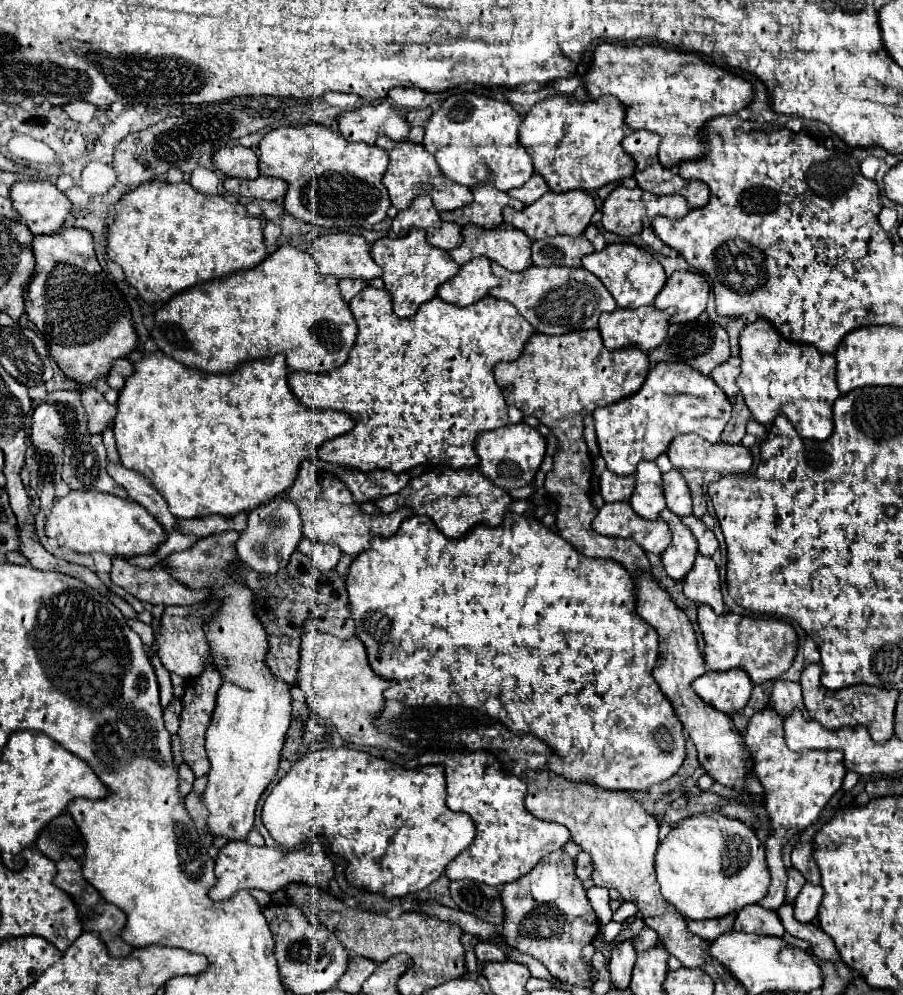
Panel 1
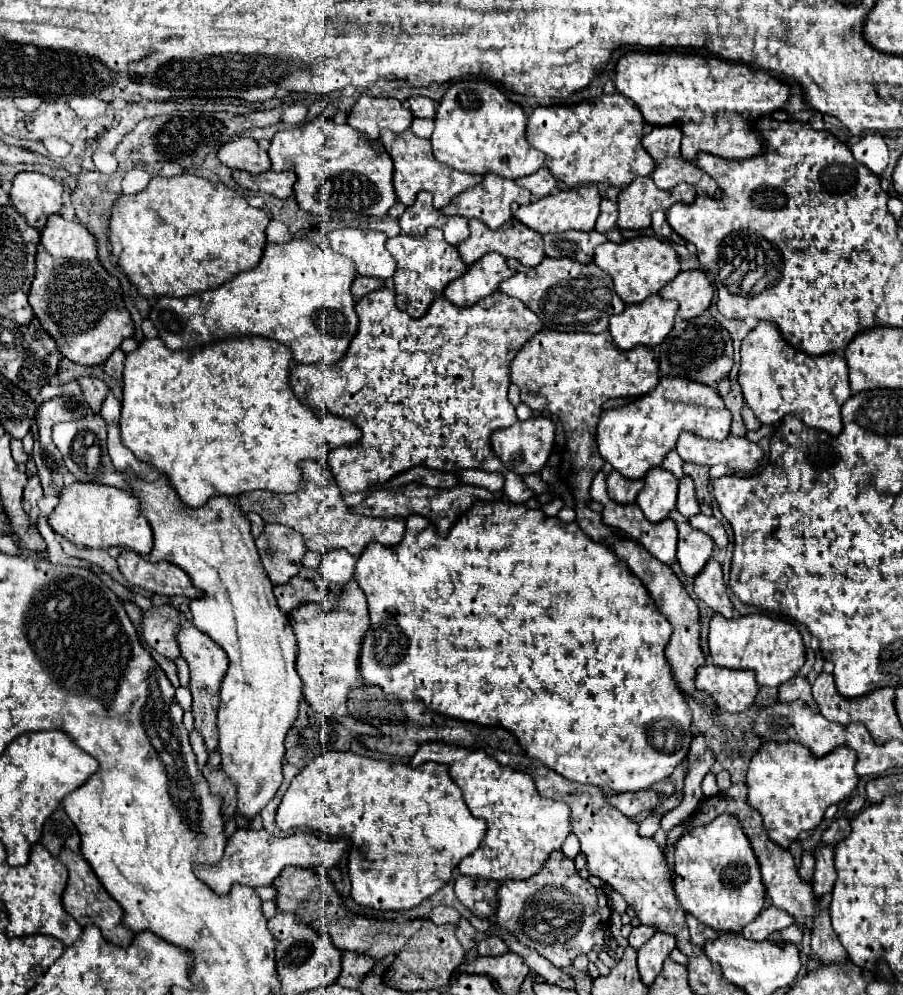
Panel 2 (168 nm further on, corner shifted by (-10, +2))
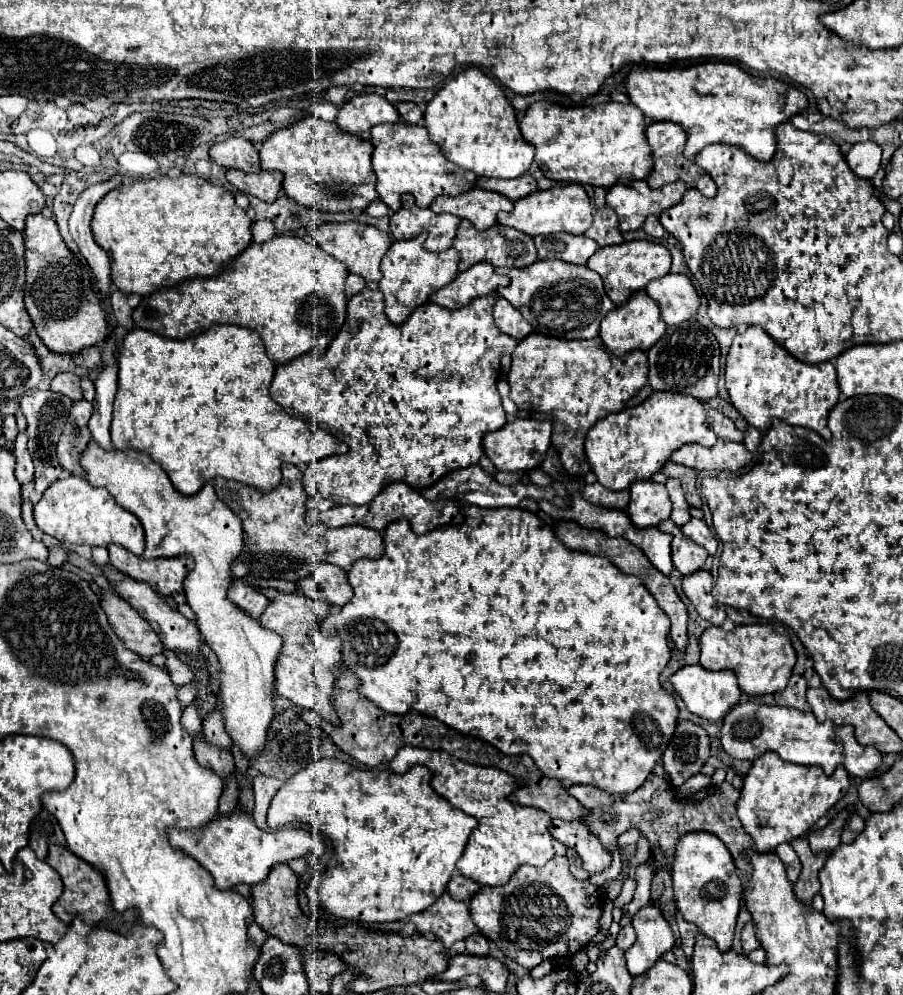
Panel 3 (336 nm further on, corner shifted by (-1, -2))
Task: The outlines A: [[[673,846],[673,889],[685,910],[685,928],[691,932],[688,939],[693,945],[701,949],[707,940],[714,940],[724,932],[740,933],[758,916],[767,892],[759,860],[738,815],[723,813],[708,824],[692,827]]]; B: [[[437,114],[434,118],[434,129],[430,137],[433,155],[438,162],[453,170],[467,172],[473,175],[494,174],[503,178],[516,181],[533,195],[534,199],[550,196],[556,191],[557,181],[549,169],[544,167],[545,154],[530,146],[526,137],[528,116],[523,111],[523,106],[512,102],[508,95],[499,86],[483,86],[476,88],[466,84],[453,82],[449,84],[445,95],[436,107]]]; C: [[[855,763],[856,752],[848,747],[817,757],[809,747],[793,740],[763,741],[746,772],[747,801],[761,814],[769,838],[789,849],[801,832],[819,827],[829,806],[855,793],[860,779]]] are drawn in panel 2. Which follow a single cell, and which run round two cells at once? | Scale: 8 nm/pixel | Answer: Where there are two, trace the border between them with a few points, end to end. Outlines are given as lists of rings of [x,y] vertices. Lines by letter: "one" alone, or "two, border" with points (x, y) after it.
A: two, border (686, 913), (691, 913), (699, 921), (721, 933)
B: two, border (544, 167), (530, 175), (516, 181)
C: one

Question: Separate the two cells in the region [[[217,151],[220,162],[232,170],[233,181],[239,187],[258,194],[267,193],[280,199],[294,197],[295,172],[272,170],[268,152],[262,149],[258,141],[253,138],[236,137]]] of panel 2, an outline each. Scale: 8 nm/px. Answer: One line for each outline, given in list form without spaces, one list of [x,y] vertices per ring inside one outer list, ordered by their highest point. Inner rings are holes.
[[[236,137],[217,151],[220,162],[232,171],[243,170],[257,175],[272,170],[268,152],[253,138]]]
[[[243,170],[232,171],[236,185],[258,194],[267,193],[275,198],[294,197],[296,174],[292,171],[268,170],[264,174],[253,175]]]

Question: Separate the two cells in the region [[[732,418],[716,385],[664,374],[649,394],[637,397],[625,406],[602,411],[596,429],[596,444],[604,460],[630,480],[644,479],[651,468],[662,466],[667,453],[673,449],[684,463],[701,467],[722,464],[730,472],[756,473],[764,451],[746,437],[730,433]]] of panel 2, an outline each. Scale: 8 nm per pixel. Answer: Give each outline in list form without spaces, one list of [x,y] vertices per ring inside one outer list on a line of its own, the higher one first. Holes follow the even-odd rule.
[[[664,374],[649,394],[637,397],[625,406],[602,411],[596,429],[596,444],[604,460],[624,478],[644,479],[651,468],[662,466],[683,432],[723,441],[730,434],[732,418],[716,385]]]
[[[683,432],[676,442],[675,451],[684,463],[693,463],[701,467],[722,464],[730,472],[756,473],[763,459],[764,451],[746,437],[740,438],[731,433],[723,441],[701,438],[697,434]]]

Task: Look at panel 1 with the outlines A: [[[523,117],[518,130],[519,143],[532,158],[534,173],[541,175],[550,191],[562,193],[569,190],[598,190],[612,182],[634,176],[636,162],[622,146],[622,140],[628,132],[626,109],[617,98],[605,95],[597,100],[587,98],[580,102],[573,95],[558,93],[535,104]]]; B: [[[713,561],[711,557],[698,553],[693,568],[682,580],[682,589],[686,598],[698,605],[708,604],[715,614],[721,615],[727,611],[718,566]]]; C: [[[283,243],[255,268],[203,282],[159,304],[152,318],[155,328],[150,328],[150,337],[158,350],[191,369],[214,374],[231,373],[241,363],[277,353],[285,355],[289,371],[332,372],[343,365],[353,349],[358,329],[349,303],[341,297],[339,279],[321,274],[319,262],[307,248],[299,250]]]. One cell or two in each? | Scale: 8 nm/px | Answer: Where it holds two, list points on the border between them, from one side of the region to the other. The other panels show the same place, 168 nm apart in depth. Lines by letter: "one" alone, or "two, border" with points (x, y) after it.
A: one
B: one
C: one

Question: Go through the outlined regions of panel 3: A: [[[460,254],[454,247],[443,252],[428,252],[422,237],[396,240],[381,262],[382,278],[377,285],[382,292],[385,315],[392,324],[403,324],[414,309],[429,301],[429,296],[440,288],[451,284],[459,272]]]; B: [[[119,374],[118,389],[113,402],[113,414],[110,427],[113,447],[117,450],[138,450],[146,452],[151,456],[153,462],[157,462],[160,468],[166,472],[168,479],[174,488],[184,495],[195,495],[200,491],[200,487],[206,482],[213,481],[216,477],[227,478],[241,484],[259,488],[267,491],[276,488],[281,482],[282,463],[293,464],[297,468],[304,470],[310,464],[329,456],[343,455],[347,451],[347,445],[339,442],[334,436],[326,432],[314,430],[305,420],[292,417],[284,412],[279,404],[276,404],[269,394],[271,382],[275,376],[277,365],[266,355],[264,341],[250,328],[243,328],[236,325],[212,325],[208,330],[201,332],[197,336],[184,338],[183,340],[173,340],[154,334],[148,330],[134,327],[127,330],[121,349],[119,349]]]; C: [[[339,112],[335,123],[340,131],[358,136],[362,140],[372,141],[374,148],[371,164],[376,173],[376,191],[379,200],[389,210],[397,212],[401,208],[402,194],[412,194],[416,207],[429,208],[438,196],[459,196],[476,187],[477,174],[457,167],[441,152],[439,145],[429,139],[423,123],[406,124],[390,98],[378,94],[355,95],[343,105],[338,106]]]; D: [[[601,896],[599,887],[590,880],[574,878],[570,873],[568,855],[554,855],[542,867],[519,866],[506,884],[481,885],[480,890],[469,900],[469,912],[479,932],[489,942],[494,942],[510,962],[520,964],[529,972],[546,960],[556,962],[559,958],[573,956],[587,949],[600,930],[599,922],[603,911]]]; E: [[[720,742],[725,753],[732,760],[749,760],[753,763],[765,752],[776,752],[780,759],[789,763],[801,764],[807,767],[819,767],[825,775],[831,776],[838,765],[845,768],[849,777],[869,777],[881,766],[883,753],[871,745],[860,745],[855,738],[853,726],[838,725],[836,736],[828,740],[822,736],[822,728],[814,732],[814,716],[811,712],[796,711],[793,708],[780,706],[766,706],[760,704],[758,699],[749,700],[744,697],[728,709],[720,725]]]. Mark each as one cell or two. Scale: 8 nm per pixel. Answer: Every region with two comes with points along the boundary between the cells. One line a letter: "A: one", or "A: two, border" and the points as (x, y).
A: one
B: one
C: two, border (400, 121), (374, 125), (370, 129), (371, 140)
D: one
E: one

